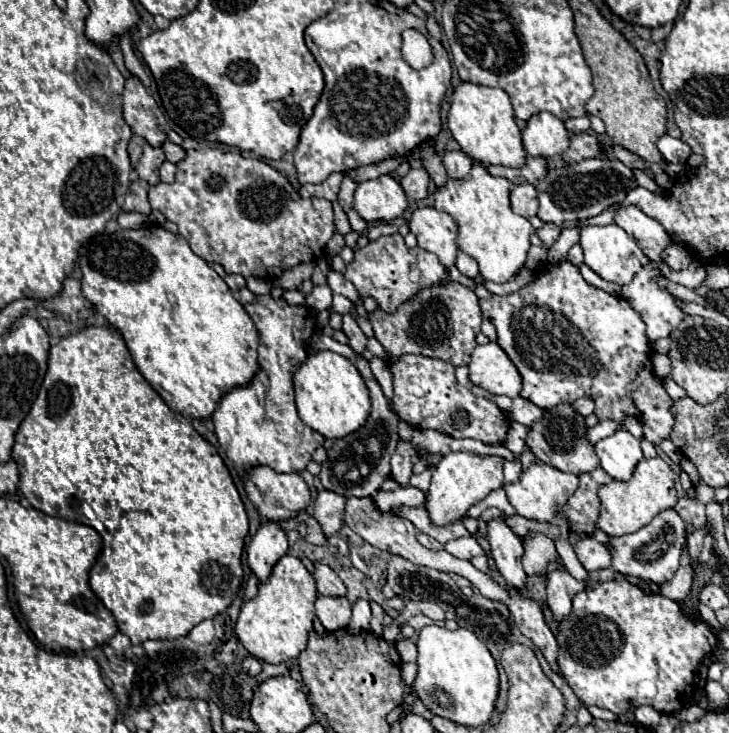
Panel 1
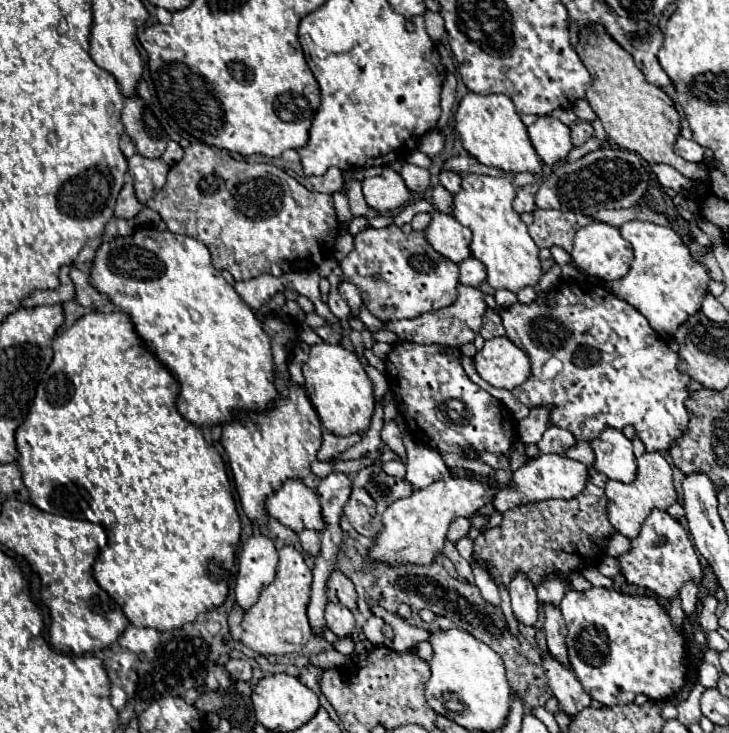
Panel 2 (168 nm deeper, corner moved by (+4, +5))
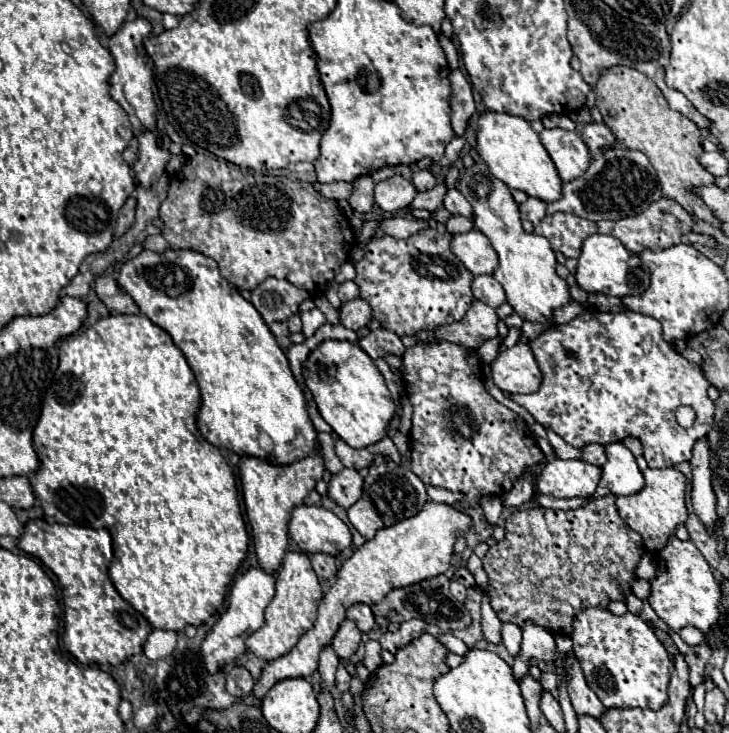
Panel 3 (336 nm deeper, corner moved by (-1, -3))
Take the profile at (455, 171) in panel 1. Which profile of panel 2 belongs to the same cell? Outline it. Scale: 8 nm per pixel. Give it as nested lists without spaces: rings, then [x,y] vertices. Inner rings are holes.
[[[442,170],[442,172],[440,172],[440,184],[442,184],[450,194],[456,194],[456,192],[458,192],[458,186],[460,186],[460,174],[454,172],[454,170]]]

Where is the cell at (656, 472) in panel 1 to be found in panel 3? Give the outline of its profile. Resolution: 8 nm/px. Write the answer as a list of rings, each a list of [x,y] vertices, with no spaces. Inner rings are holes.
[[[647,468],[643,472],[645,476],[645,488],[631,496],[619,496],[617,498],[617,510],[619,516],[643,536],[645,548],[655,554],[665,548],[665,544],[675,536],[675,530],[679,524],[685,524],[687,520],[687,508],[685,508],[685,476],[677,468]]]

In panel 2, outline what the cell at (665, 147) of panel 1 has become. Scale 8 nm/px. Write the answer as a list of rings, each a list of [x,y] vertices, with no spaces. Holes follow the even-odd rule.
[[[682,136],[676,138],[676,142],[674,142],[674,152],[676,152],[678,156],[682,156],[684,160],[688,160],[688,162],[702,162],[702,156],[704,156],[704,148],[702,148],[698,142],[686,140],[686,138],[682,138]]]

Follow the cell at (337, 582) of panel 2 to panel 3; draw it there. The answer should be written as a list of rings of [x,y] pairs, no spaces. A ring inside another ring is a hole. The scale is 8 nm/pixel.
[[[355,604],[355,606],[351,606],[347,610],[347,618],[353,620],[361,632],[369,632],[375,626],[373,612],[371,612],[371,608],[367,604]]]

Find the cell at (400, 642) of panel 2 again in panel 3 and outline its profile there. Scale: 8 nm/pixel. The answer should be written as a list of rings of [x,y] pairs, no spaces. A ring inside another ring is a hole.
[[[441,634],[441,636],[439,636],[439,640],[441,640],[441,642],[447,646],[447,650],[449,650],[449,652],[453,652],[453,654],[461,654],[461,656],[465,656],[465,654],[469,652],[467,644],[465,644],[463,640],[455,638],[453,634]]]

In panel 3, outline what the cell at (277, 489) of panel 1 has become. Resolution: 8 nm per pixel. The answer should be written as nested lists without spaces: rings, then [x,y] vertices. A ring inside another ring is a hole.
[[[305,504],[297,506],[291,514],[289,534],[305,554],[323,552],[329,556],[339,556],[341,552],[345,552],[351,546],[351,532],[347,528],[347,524],[343,520],[339,520],[333,512],[329,512],[321,506],[305,506]]]

